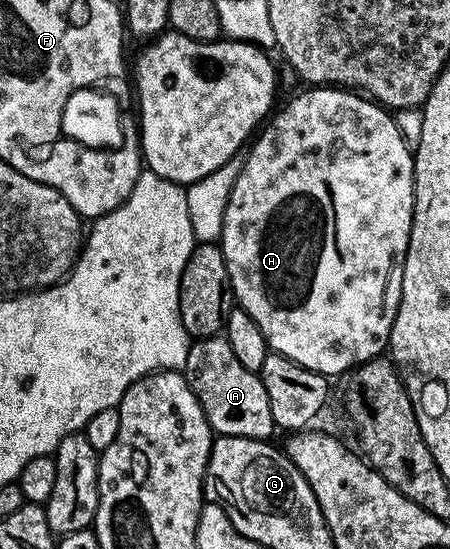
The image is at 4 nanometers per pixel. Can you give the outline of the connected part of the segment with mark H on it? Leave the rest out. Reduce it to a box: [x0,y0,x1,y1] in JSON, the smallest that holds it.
[220,86,414,376]

